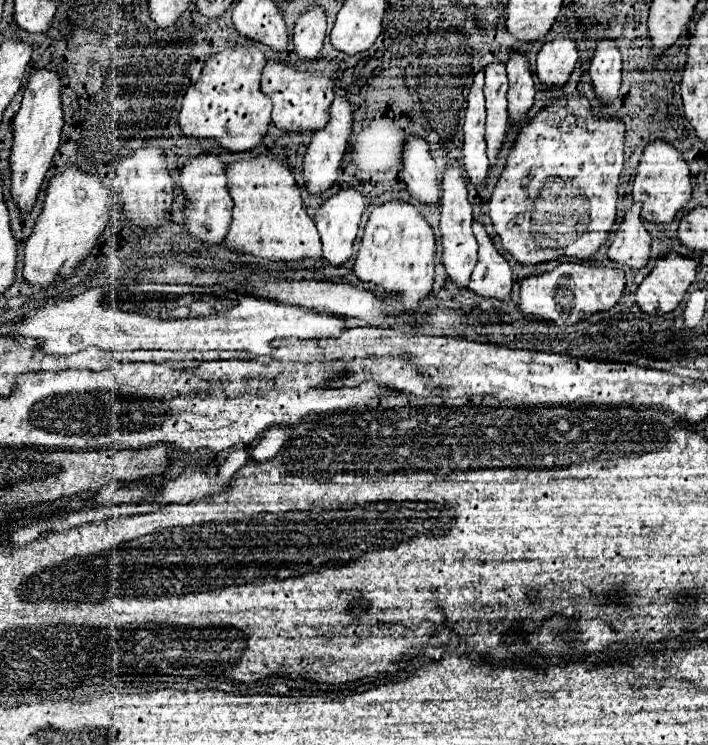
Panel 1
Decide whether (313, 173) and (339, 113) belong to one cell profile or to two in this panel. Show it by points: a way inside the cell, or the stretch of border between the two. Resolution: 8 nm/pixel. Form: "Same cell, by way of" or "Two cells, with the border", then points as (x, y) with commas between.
Same cell, by way of (320, 154), (342, 136)

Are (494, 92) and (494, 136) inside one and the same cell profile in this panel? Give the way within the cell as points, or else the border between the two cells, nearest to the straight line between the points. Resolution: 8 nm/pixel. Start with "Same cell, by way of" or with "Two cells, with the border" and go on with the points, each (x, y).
Same cell, by way of (493, 114)

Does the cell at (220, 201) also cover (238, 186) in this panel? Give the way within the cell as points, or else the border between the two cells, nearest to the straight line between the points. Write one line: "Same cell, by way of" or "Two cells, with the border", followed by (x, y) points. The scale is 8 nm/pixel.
Two cells, with the border (223, 244), (227, 230), (230, 226), (231, 214), (233, 209), (233, 201), (230, 197), (227, 188), (226, 169)

